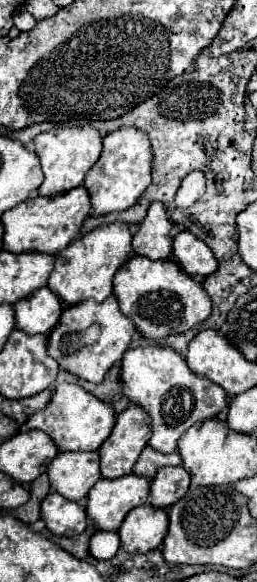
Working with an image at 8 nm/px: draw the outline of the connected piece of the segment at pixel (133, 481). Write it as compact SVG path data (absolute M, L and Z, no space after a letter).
M130 474L116 480L102 478L96 486L92 486L86 510L88 520L98 530L118 530L124 516L148 502L150 496L150 478Z

